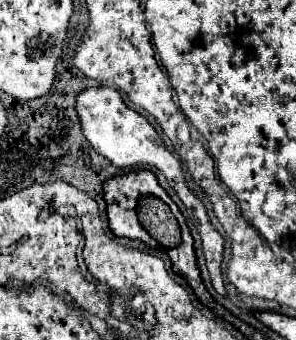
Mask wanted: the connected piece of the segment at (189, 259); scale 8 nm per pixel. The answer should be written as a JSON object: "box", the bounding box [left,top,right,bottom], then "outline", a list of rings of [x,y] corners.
{"box":[169,244,199,280],"outline":[[[179,244],[177,248],[171,248],[169,258],[173,262],[173,272],[183,276],[185,280],[189,280],[193,276],[199,276],[199,268],[195,264],[193,244]]]}

